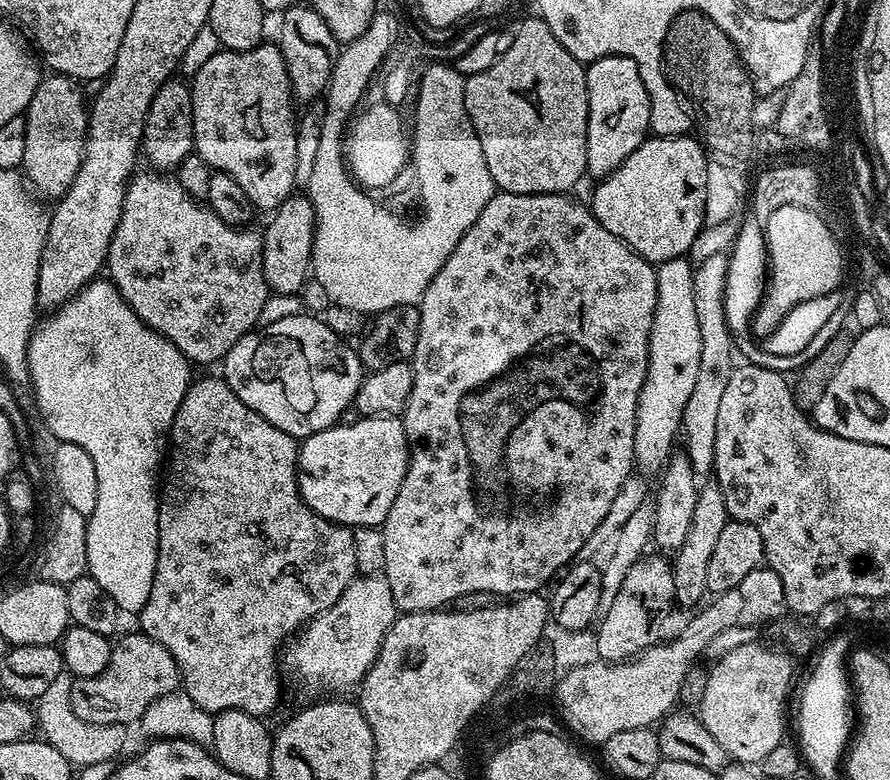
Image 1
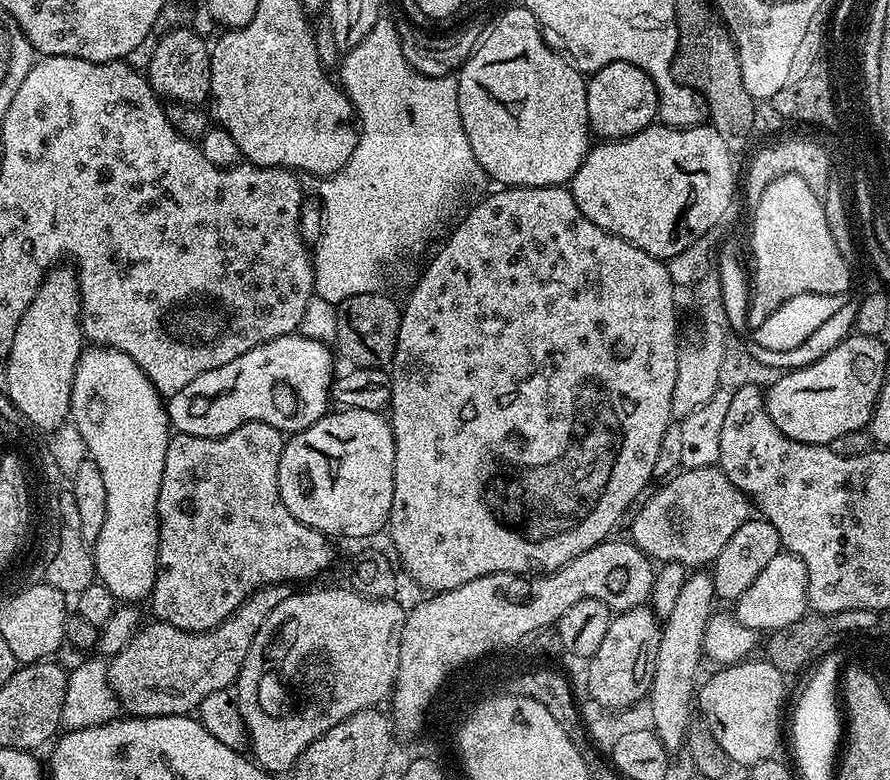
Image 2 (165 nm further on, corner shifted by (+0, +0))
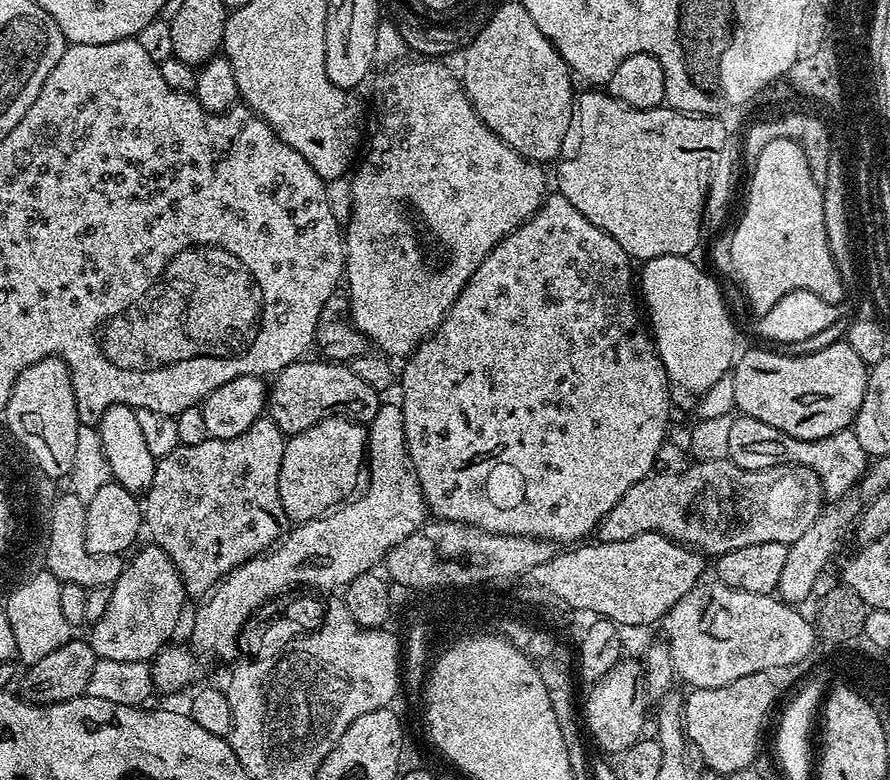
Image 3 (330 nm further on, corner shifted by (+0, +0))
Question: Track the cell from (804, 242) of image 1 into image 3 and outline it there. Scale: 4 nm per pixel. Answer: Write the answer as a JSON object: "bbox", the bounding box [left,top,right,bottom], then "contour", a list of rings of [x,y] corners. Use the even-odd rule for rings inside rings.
{"bbox":[734,138,846,317],"contour":[[[778,138],[774,142],[770,142],[762,150],[762,154],[758,154],[753,168],[756,169],[753,170],[752,181],[748,184],[748,201],[745,202],[744,208],[739,213],[744,220],[744,224],[736,234],[736,249],[734,250],[737,253],[737,268],[742,270],[742,278],[738,281],[738,284],[742,289],[747,307],[749,309],[753,308],[757,317],[762,317],[776,302],[792,291],[809,291],[811,294],[816,294],[819,298],[825,299],[828,303],[843,305],[845,303],[844,295],[846,295],[846,289],[843,279],[839,276],[838,266],[835,265],[834,258],[831,257],[830,246],[827,245],[826,225],[823,222],[824,189],[821,184],[814,182],[814,174],[806,162],[804,151],[793,140]]]}

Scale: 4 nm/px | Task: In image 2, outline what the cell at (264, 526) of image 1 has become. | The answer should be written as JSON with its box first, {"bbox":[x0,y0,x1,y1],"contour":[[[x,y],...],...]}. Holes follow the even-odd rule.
{"bbox":[150,422,332,632],"contour":[[[246,422],[242,426],[238,426],[238,430],[234,430],[230,434],[225,436],[215,436],[214,438],[202,438],[201,436],[195,436],[194,434],[182,434],[176,432],[168,441],[168,449],[166,450],[166,462],[164,463],[164,469],[162,470],[162,486],[158,490],[158,522],[160,523],[160,541],[158,542],[158,562],[156,563],[156,581],[152,587],[152,594],[150,597],[150,603],[152,603],[152,612],[157,621],[165,624],[173,624],[178,626],[182,630],[187,632],[210,632],[217,624],[220,624],[227,618],[233,610],[243,604],[253,592],[257,592],[259,588],[265,588],[267,584],[288,584],[293,582],[292,580],[312,580],[319,572],[324,572],[332,564],[332,548],[330,545],[329,537],[325,536],[323,532],[314,530],[310,526],[306,526],[302,522],[298,522],[298,518],[294,518],[294,514],[290,514],[290,510],[286,510],[286,506],[282,502],[280,497],[280,491],[278,490],[278,462],[282,458],[282,450],[286,443],[285,433],[280,432],[274,426],[270,426],[266,422]]]}

